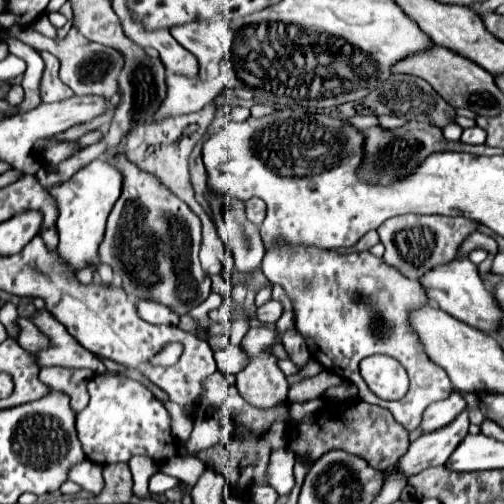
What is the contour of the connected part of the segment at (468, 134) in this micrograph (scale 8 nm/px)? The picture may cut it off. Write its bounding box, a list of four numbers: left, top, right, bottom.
[461,126,485,144]

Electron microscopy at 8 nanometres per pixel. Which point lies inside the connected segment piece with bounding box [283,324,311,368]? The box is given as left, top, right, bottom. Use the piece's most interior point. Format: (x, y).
(293, 340)

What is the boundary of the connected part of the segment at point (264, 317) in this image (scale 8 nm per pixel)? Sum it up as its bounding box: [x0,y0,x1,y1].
[257,300,283,324]

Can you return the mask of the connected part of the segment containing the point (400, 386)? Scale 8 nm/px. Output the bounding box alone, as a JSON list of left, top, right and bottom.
[361,356,409,400]

